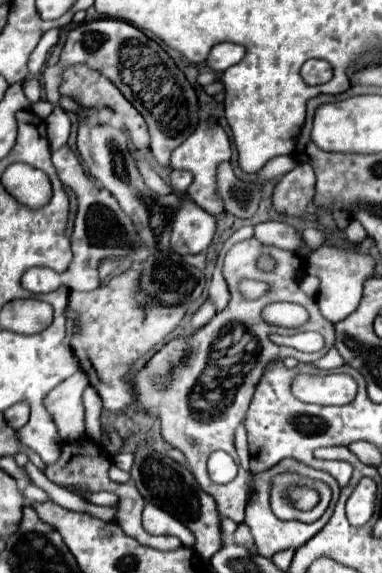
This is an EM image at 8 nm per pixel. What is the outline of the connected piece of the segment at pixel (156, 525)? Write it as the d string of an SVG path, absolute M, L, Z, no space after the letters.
M152 504L144 506L142 526L148 534L170 534L170 536L180 538L184 546L194 546L192 532L186 526L182 526L180 520L172 518L168 512L160 510L158 506L152 506Z

